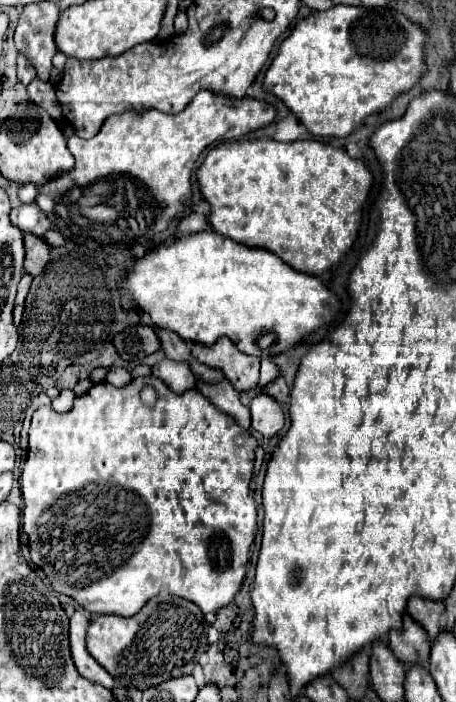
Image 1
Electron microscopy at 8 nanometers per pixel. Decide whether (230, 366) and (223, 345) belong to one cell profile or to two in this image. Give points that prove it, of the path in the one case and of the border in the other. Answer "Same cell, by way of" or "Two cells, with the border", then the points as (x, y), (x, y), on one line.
Same cell, by way of (224, 356)

